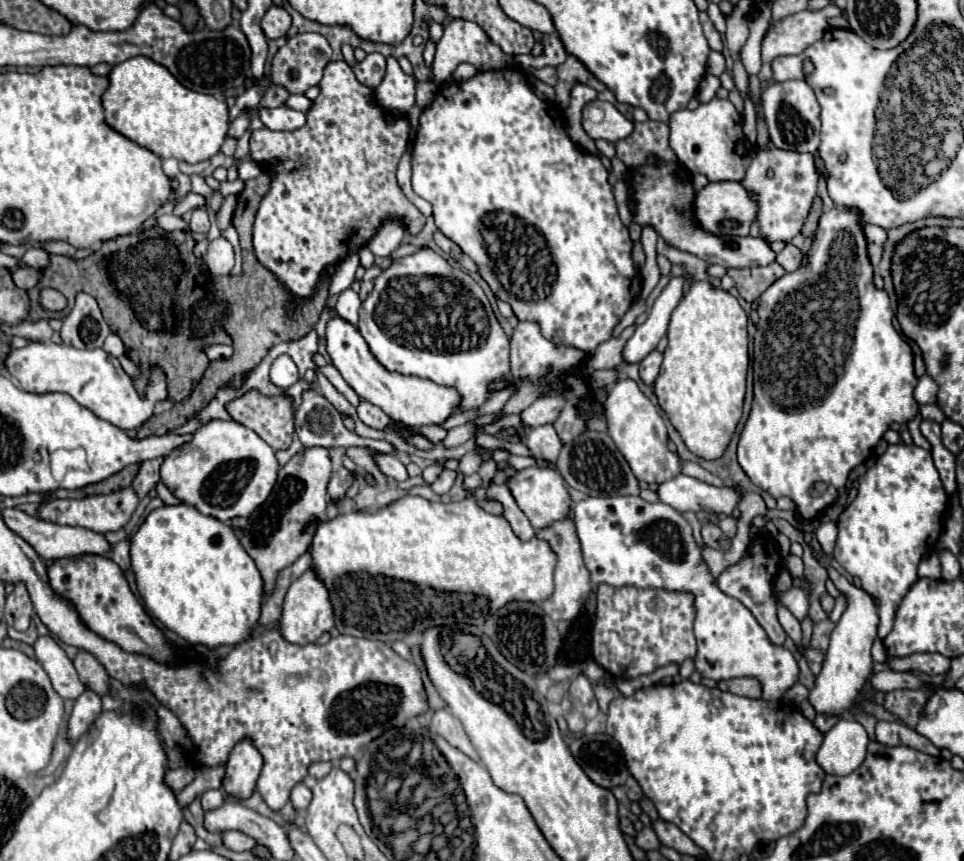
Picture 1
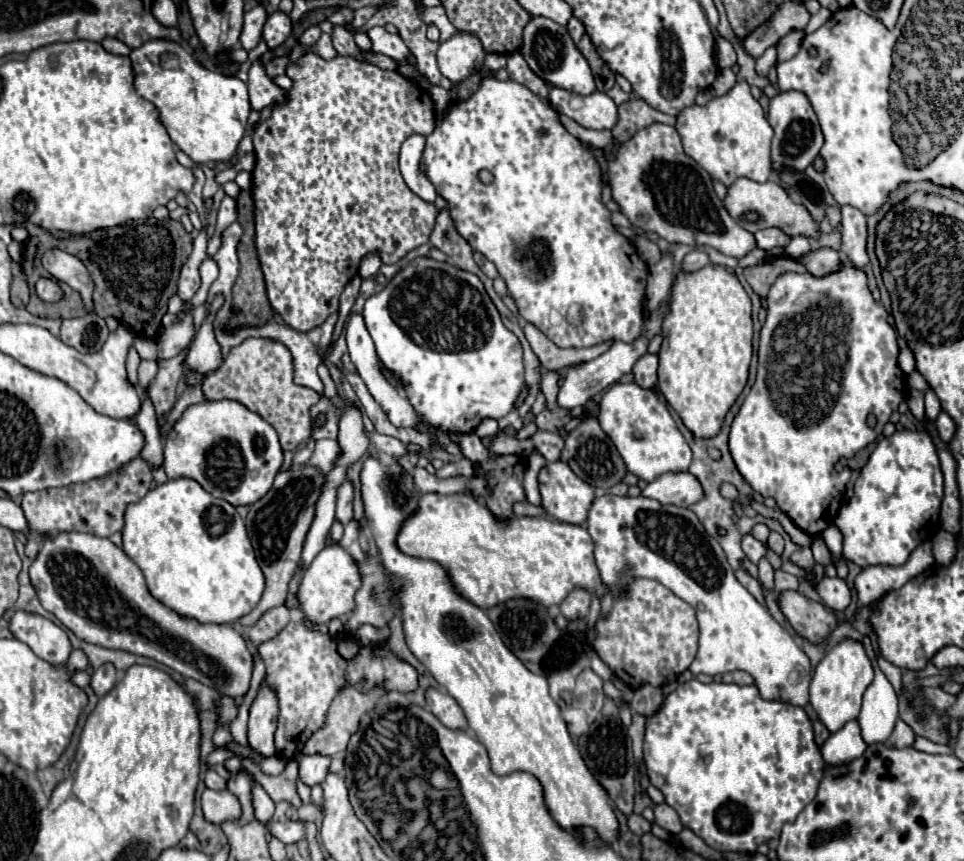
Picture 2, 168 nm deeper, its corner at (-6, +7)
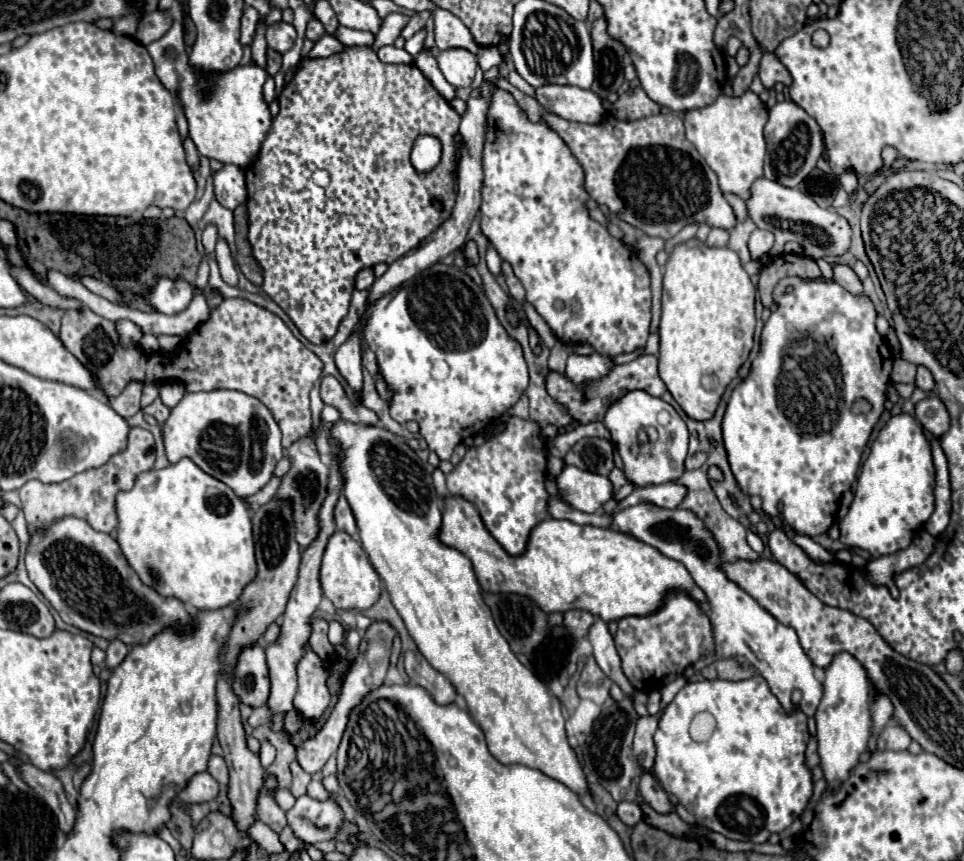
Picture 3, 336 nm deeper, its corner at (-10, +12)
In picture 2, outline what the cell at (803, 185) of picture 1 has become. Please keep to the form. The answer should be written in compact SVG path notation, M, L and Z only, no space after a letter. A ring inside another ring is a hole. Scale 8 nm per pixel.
M762 229L754 233L756 243L760 249L770 251L774 247L786 247L790 243L790 237L786 233L780 233L780 229Z

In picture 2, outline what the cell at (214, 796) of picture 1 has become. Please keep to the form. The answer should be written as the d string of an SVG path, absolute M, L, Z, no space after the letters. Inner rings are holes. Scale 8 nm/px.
M208 769L206 771L206 775L204 775L204 783L206 783L206 787L208 789L216 789L216 791L222 791L222 789L226 789L226 779L224 777L220 777L214 769Z

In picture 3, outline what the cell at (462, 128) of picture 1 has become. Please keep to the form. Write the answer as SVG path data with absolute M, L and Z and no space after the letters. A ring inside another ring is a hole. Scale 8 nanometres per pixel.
M496 90L492 94L492 104L488 108L488 126L486 126L486 144L484 144L484 158L482 158L482 166L484 166L484 188L482 188L482 232L488 236L488 240L494 244L494 248L498 250L500 258L506 260L514 274L518 276L518 280L522 282L522 286L526 288L526 300L536 308L536 312L548 322L548 326L552 328L552 332L558 336L558 340L562 340L564 344L578 344L578 342L586 342L590 344L598 354L602 356L618 356L618 354L626 354L626 352L634 352L638 348L642 348L648 340L648 330L650 330L650 276L646 266L640 264L638 256L632 256L632 250L618 238L612 238L606 230L606 226L594 222L588 216L586 210L586 200L588 194L584 190L584 172L578 164L578 160L572 156L570 148L560 140L560 136L550 130L542 120L538 124L532 124L524 112L518 108L516 100L512 98L512 94L504 92L504 90Z

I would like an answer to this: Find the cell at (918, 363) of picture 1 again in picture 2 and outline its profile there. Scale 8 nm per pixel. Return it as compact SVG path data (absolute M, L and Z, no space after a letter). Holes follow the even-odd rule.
M897 337L898 339L898 346L901 348L899 357L898 357L898 364L900 365L902 372L904 375L908 375L915 370L915 359L907 346L907 343L901 337Z

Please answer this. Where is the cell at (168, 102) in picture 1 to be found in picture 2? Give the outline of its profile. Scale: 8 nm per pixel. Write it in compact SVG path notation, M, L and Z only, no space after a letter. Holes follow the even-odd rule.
M154 39L134 49L130 61L136 93L156 107L160 123L180 151L184 151L194 163L232 159L246 133L246 121L250 115L246 83L204 69L178 43L166 39Z

